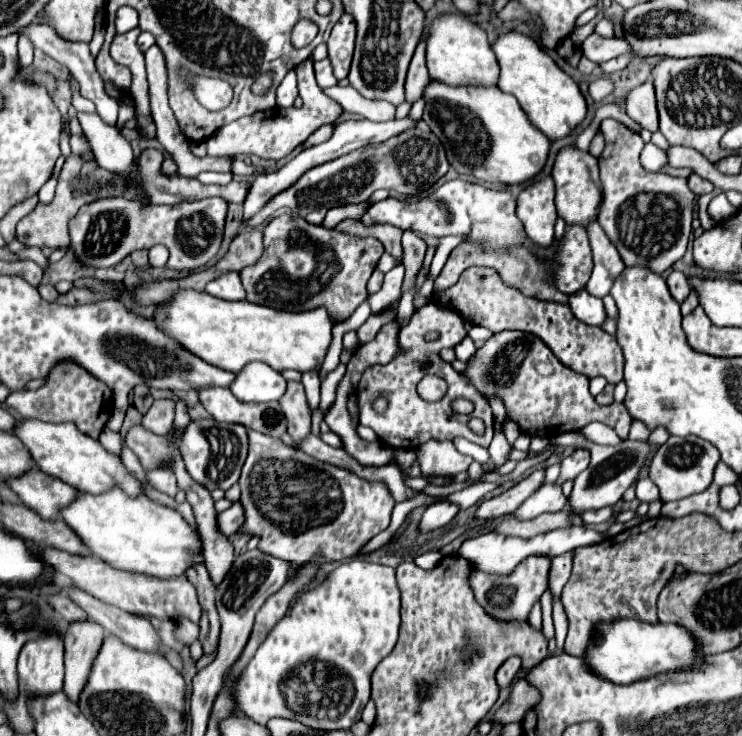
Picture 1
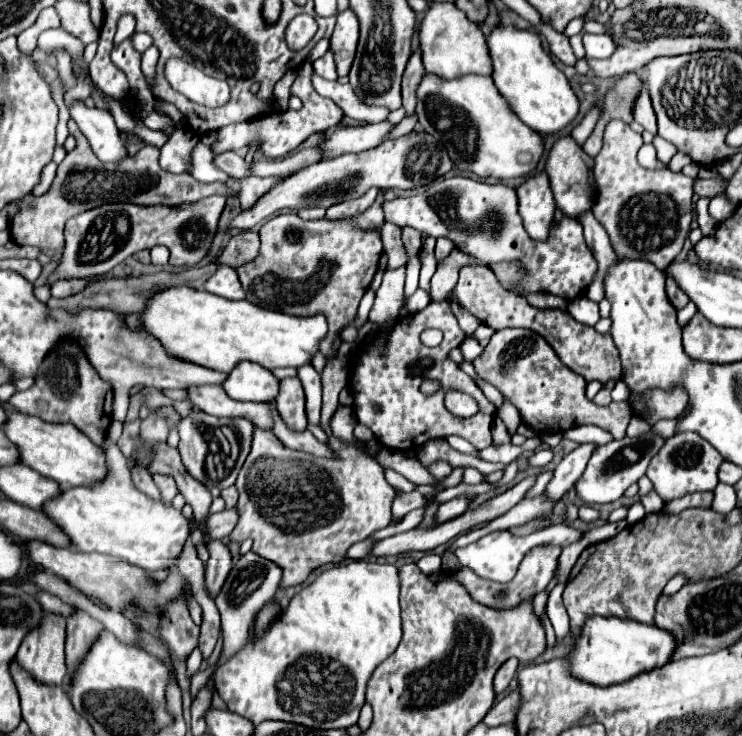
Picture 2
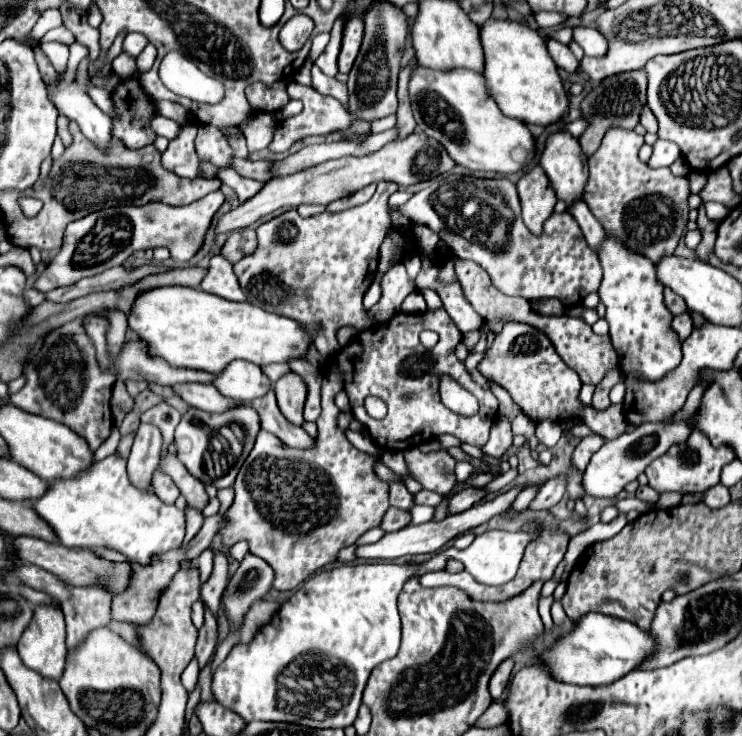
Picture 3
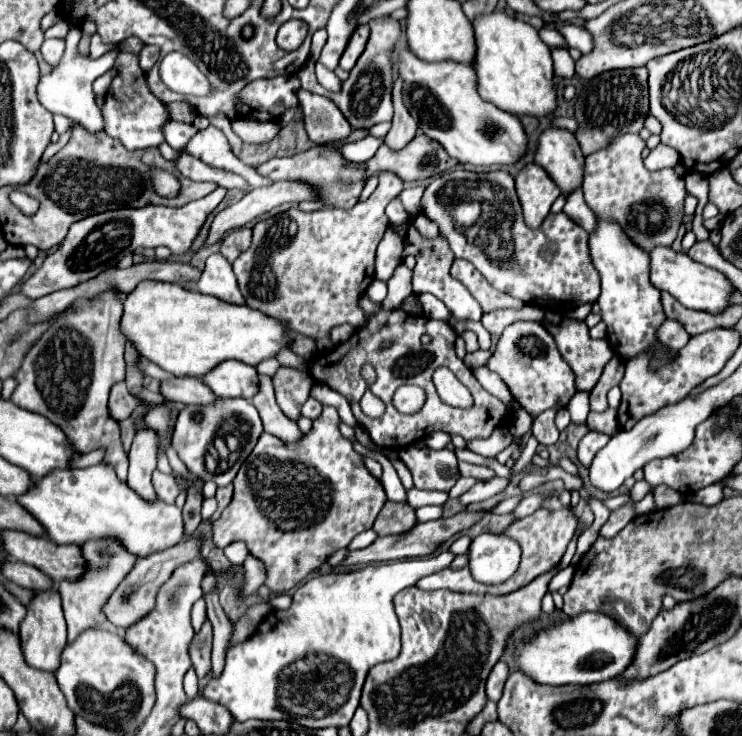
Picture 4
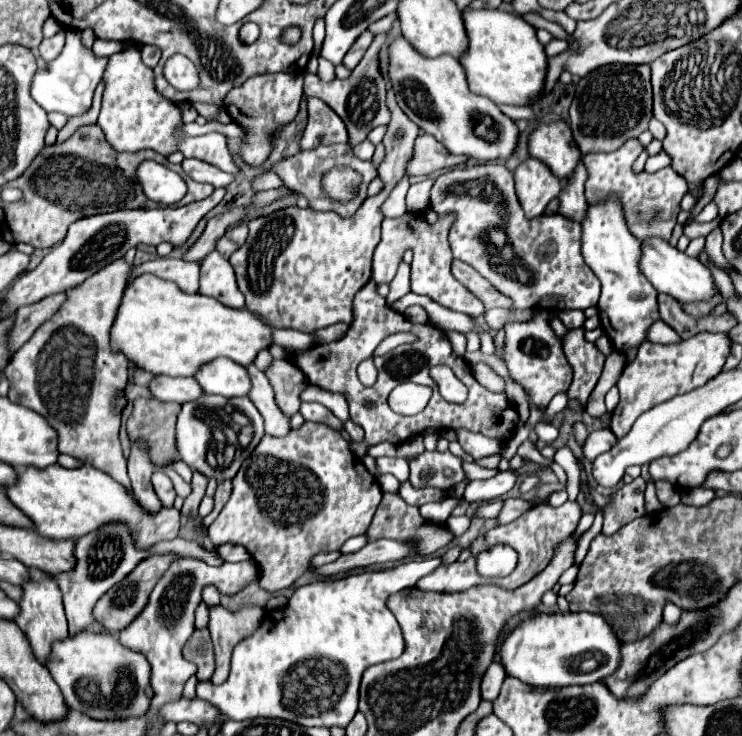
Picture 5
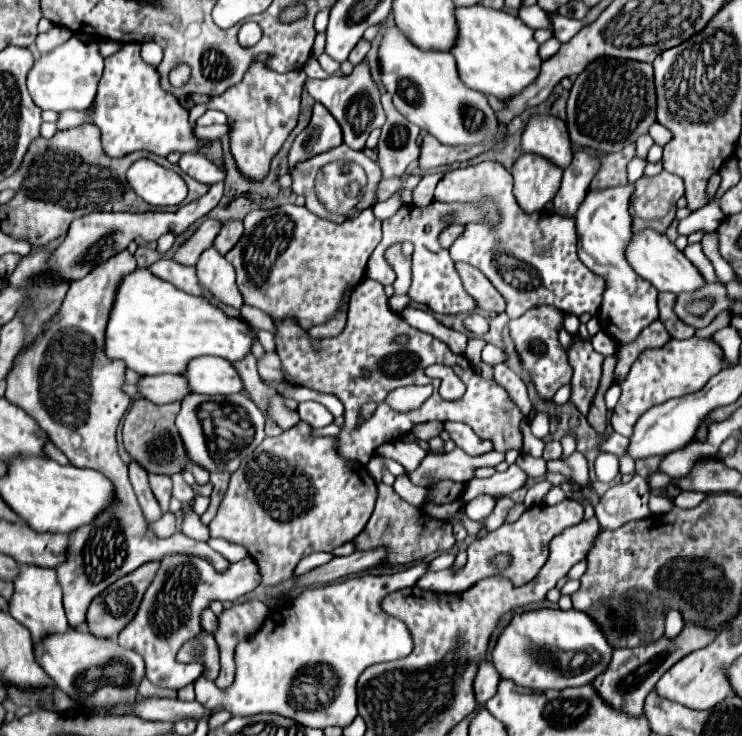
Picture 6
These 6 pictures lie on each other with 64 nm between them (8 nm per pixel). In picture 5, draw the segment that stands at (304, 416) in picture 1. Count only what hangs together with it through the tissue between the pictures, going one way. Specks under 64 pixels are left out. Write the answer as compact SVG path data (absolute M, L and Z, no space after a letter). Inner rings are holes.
M274 360L274 364L266 370L266 376L275 393L276 404L286 416L292 416L300 410L301 392L306 388L304 374L292 362Z

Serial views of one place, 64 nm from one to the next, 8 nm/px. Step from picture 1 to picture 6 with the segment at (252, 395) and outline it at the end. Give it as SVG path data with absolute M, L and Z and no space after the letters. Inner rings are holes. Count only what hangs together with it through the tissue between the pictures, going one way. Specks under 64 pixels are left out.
M200 356L188 364L184 374L190 382L190 390L196 394L238 394L244 392L244 382L232 362L216 356Z

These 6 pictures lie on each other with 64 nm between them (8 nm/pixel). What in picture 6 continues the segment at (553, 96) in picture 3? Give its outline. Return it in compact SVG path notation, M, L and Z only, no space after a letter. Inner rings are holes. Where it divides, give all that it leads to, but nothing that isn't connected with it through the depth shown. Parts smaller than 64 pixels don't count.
M468 6L456 8L458 20L458 40L452 54L458 64L460 78L464 84L486 96L496 96L498 100L510 100L518 96L536 76L540 74L540 54L538 42L534 40L534 30L528 28L518 16L504 10Z

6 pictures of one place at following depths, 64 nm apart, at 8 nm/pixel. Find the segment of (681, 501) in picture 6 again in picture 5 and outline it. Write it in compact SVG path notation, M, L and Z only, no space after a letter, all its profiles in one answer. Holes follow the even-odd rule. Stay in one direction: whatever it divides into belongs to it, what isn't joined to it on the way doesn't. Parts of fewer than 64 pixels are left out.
M694 488L694 490L682 492L682 504L690 504L690 506L704 506L704 504L710 504L714 498L716 498L716 492L708 488Z

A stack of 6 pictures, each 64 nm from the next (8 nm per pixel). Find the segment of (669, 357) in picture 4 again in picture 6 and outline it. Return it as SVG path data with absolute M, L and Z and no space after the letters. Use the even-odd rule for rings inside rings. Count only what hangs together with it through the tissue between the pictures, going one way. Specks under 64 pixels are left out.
M632 186L608 188L608 190L588 190L578 214L578 256L580 260L598 276L606 280L606 290L602 296L602 306L598 312L600 326L606 334L614 338L616 344L628 344L640 336L640 332L658 318L656 296L658 290L652 288L624 258L628 240L632 240L632 216L628 214L628 198Z

